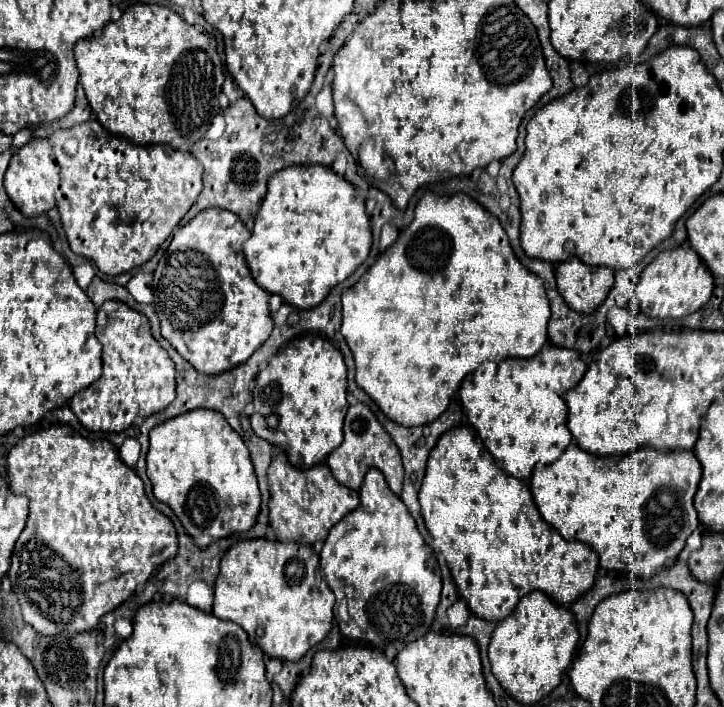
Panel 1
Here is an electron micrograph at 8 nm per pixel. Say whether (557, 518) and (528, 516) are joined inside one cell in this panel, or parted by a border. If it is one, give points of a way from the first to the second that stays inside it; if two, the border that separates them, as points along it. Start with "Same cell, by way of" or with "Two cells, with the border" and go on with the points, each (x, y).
Two cells, with the border (530, 488), (542, 518), (566, 540), (580, 540), (580, 542), (591, 546), (598, 555), (599, 566)

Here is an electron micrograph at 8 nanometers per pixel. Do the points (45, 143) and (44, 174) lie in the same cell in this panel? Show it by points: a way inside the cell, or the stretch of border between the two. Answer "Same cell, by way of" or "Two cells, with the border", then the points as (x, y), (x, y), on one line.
Same cell, by way of (45, 159)

